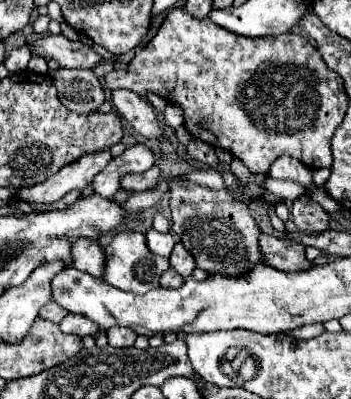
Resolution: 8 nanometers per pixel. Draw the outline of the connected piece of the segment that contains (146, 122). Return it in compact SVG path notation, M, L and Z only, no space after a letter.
M115 89L111 91L111 101L113 101L115 111L123 119L127 119L139 135L147 139L161 137L161 127L159 127L153 107L145 99L141 99L137 93L129 89Z

